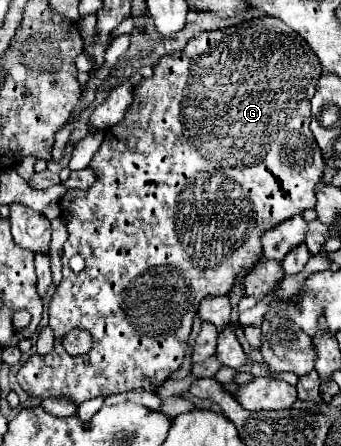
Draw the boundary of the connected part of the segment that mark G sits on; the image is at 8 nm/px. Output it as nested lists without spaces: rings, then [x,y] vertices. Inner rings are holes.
[[[261,16],[261,18],[251,18],[235,26],[227,26],[223,30],[211,30],[211,32],[201,32],[199,38],[191,38],[187,46],[179,54],[167,54],[163,56],[155,68],[153,68],[153,78],[145,78],[135,90],[133,90],[133,104],[127,110],[125,118],[109,128],[105,132],[105,140],[101,148],[95,152],[91,160],[91,168],[95,170],[95,184],[87,190],[69,190],[61,198],[61,212],[67,224],[69,238],[63,244],[63,280],[57,286],[51,304],[49,304],[49,326],[55,332],[55,348],[53,352],[41,356],[33,354],[17,372],[17,382],[19,386],[31,396],[31,398],[67,398],[75,406],[81,406],[81,402],[89,398],[107,398],[111,394],[121,394],[129,390],[151,390],[157,392],[167,378],[173,376],[183,364],[185,352],[187,352],[187,340],[191,334],[191,324],[193,318],[199,310],[199,302],[207,294],[227,294],[235,282],[235,278],[245,274],[261,256],[261,244],[259,238],[261,234],[295,216],[301,214],[305,208],[315,206],[315,186],[323,176],[325,162],[321,156],[321,150],[309,130],[311,114],[309,114],[309,102],[315,94],[317,80],[322,75],[322,66],[307,46],[307,42],[295,34],[293,30],[281,30],[281,22],[273,16]],[[73,254],[81,254],[85,258],[85,268],[75,274],[69,268],[69,258]],[[71,328],[81,328],[91,334],[97,334],[95,344],[89,354],[85,356],[69,356],[63,346],[63,334],[69,332]]]

